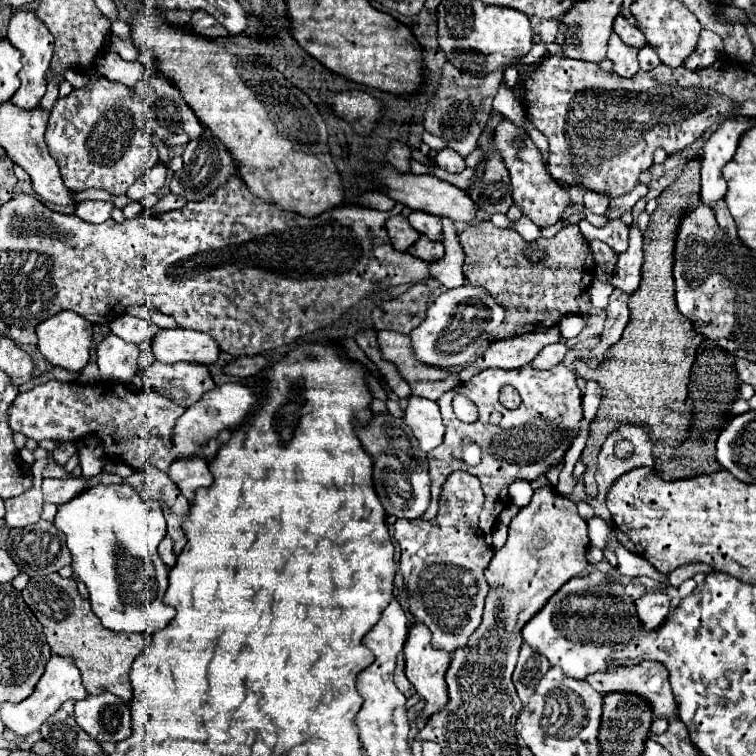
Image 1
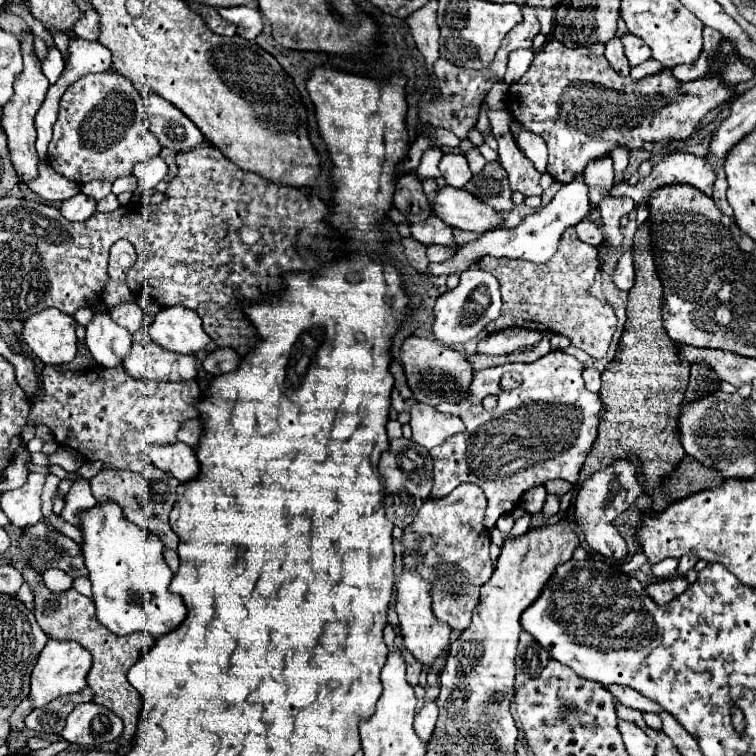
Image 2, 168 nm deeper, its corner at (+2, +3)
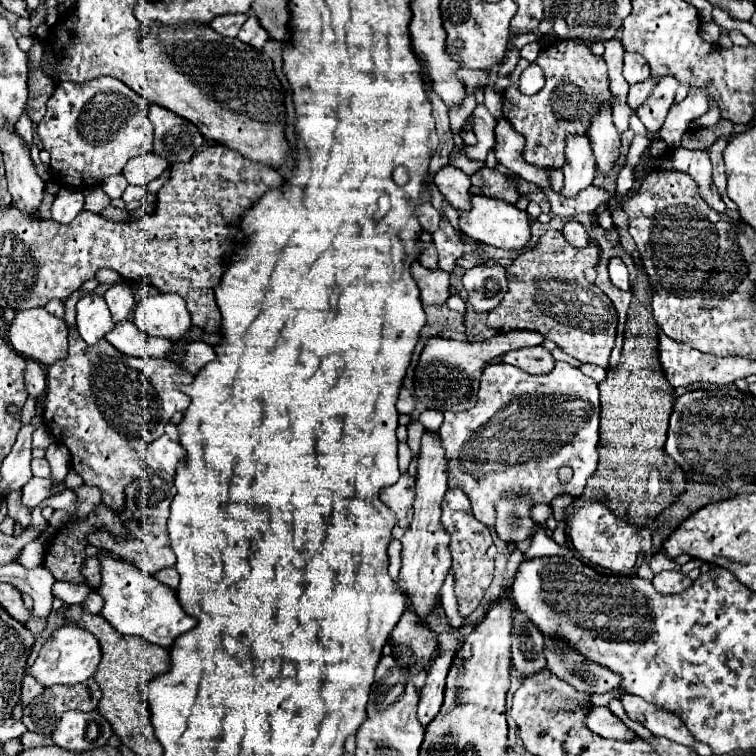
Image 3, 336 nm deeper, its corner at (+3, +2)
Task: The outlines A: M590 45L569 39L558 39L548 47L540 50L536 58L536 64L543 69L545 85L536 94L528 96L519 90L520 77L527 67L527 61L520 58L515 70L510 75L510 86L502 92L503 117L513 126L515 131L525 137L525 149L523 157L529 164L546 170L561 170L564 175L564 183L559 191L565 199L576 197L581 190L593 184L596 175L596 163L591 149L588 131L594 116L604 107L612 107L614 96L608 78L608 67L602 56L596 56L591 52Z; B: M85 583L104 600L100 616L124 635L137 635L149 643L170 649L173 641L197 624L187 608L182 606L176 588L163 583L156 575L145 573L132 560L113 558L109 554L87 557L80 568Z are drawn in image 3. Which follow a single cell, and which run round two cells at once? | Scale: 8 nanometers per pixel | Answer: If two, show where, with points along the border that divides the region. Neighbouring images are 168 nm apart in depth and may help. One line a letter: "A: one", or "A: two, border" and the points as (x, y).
A: two, border (587, 133), (571, 133), (567, 137), (564, 154), (565, 162), (561, 170)
B: two, border (96, 556), (99, 564), (100, 583), (95, 590)

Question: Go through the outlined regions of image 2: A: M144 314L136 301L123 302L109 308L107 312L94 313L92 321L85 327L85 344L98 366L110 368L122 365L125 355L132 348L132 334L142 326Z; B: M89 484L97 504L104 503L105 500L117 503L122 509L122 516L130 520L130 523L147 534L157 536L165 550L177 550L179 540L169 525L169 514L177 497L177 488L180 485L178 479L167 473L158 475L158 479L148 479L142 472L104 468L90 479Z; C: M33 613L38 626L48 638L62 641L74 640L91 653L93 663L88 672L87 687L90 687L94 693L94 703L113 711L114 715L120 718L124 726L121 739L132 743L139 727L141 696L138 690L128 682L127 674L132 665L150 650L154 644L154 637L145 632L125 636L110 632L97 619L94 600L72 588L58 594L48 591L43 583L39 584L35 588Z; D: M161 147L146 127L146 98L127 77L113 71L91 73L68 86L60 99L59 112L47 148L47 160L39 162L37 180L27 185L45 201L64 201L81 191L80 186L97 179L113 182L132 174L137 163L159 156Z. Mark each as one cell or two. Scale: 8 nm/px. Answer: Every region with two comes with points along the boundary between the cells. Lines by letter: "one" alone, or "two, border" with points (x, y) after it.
A: two, border (108, 311), (109, 316), (117, 324), (132, 333)
B: one
C: one
D: two, border (46, 160), (56, 171), (63, 174), (69, 180), (73, 180), (81, 185)

